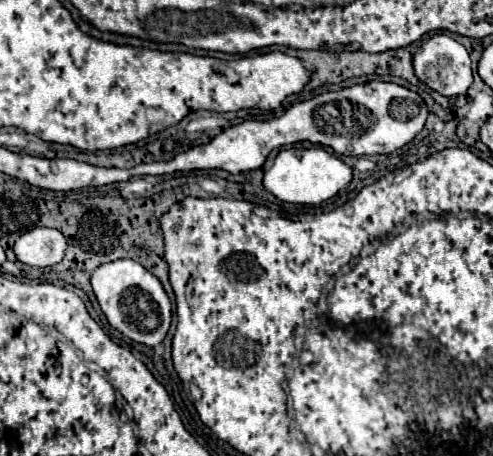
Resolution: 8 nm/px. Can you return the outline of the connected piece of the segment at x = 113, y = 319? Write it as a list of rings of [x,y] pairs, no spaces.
[[[124,258],[102,264],[92,274],[90,282],[110,326],[114,326],[130,340],[146,346],[158,346],[164,342],[172,322],[172,302],[162,282],[154,274],[150,274],[140,262]]]

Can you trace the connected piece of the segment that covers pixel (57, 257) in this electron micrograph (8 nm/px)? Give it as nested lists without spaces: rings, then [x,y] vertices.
[[[32,228],[14,244],[14,254],[22,264],[52,266],[64,258],[66,238],[54,228]]]

